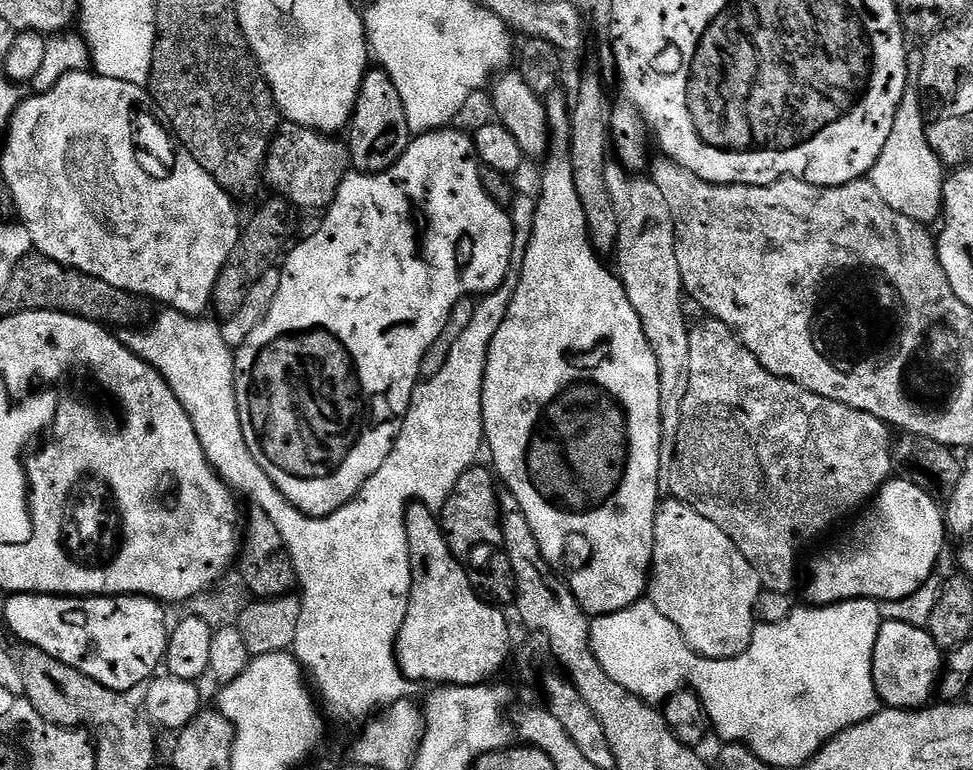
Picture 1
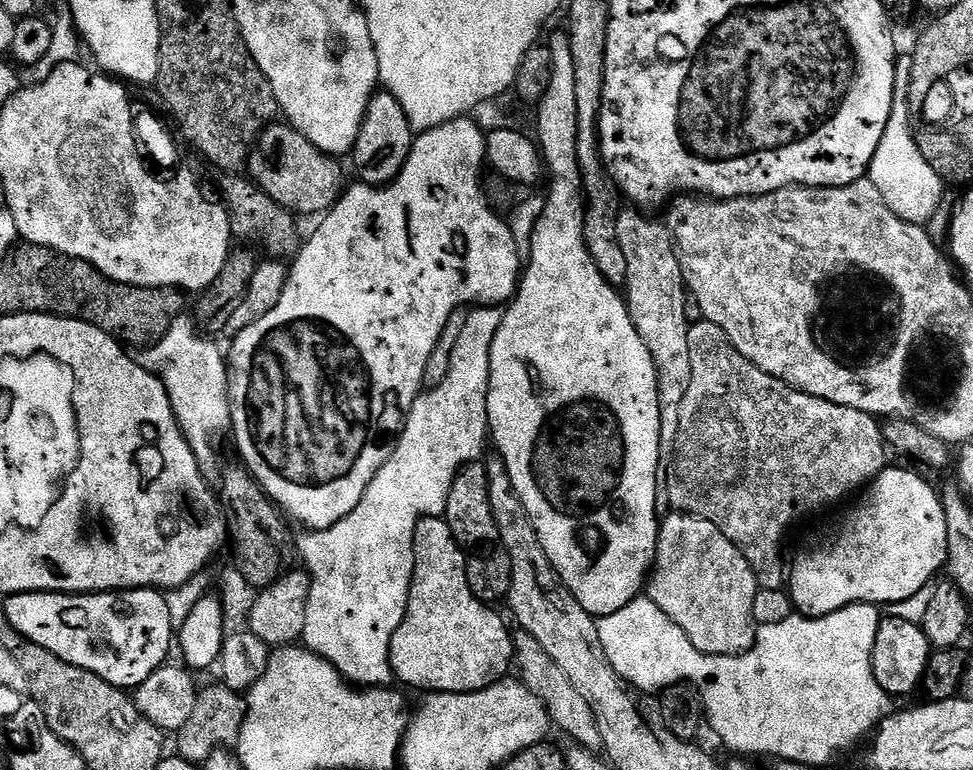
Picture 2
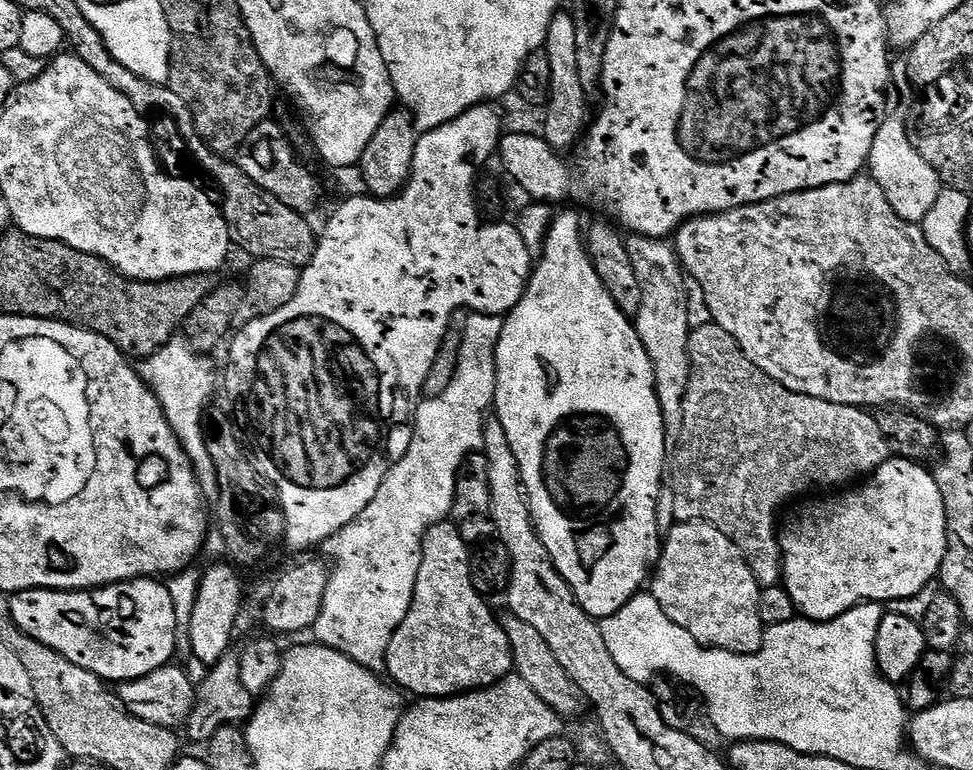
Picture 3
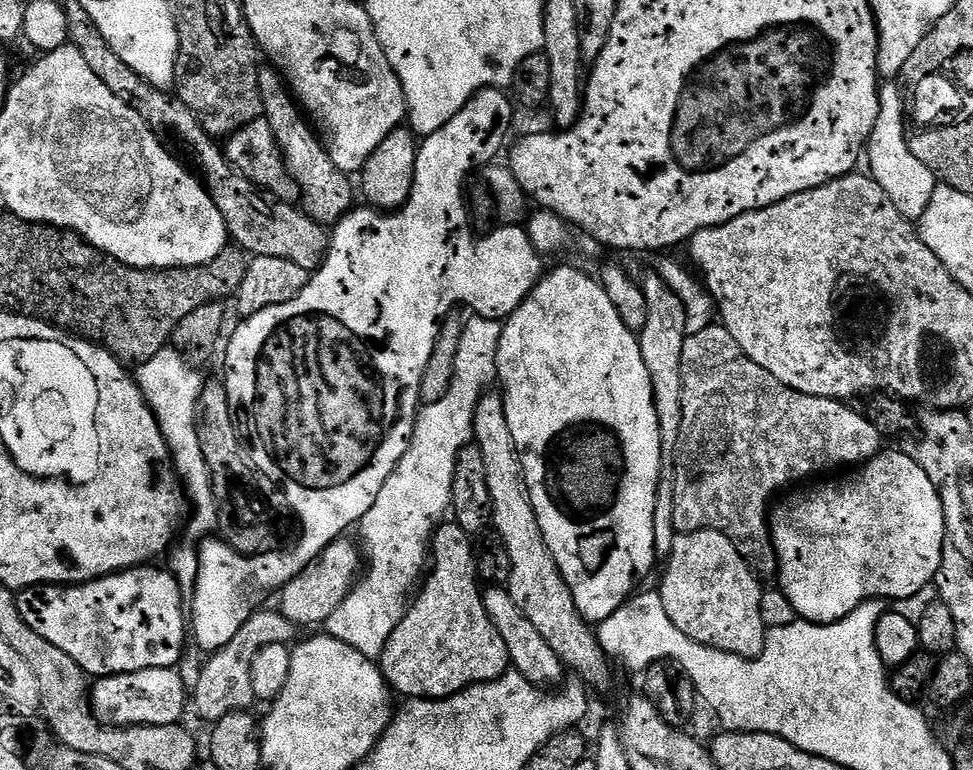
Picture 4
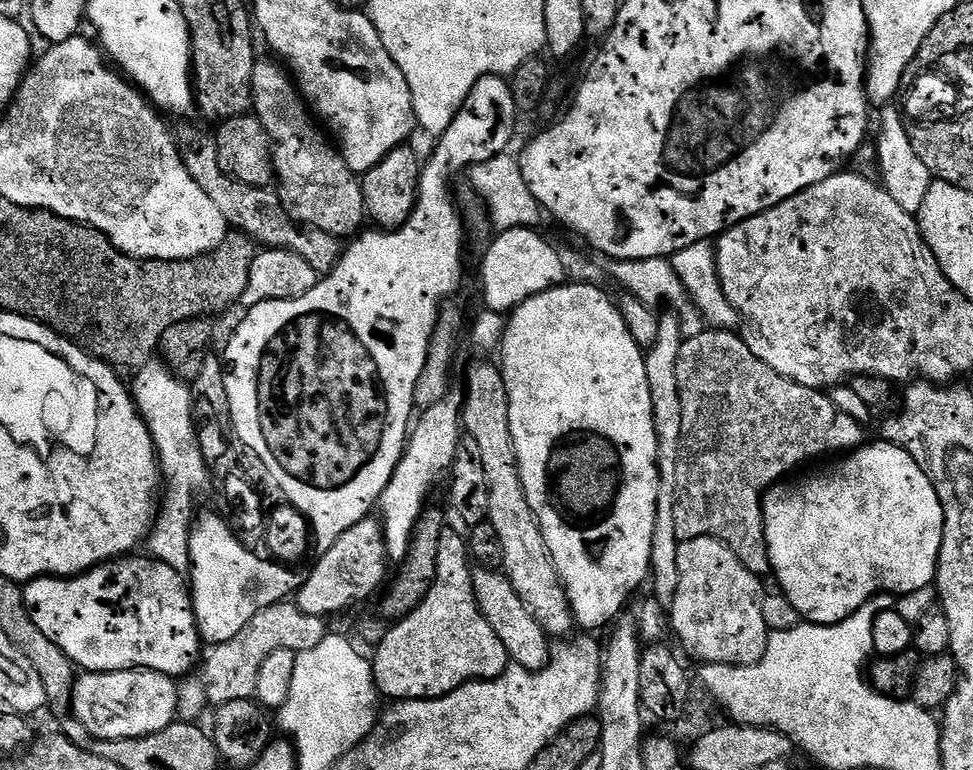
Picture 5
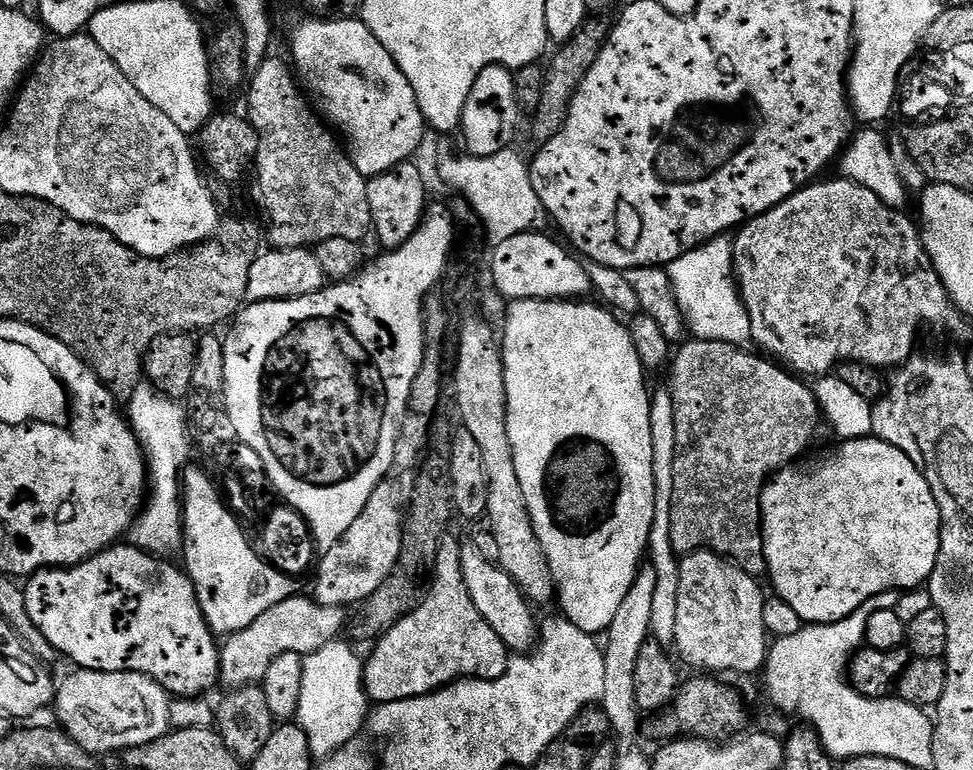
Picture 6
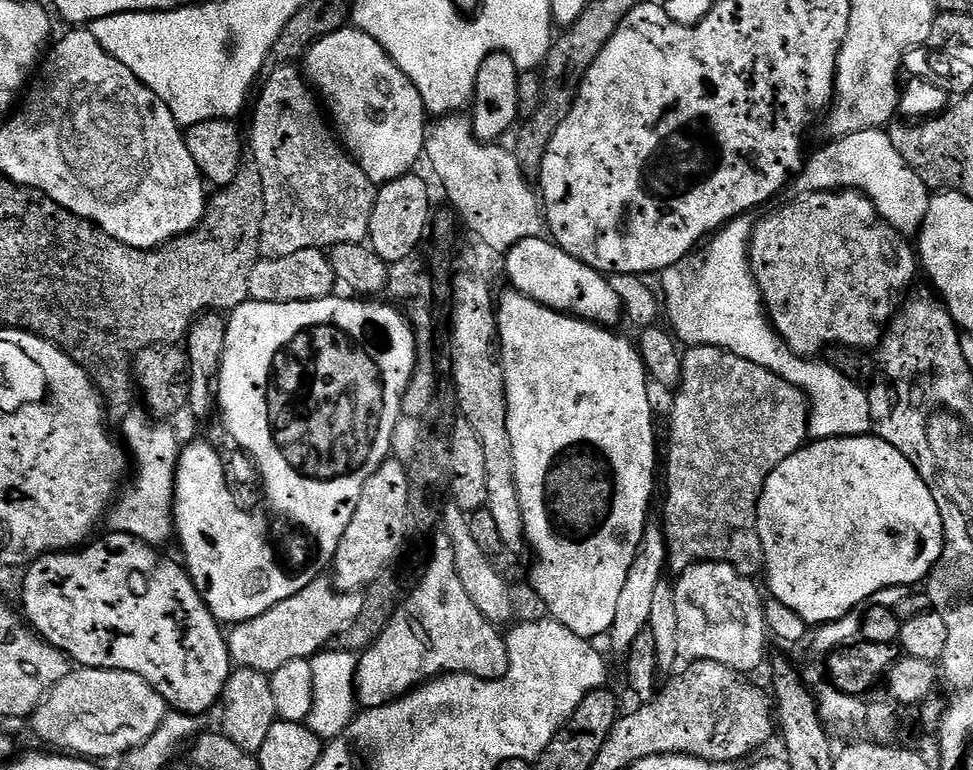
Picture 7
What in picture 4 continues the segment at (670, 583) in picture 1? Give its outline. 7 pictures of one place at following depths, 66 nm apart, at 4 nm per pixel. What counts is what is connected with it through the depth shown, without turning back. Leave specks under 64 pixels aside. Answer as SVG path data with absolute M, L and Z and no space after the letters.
M709 528L697 532L681 532L674 538L672 555L667 557L666 564L668 573L658 585L658 591L662 598L662 606L666 606L666 614L670 614L670 622L674 622L674 626L678 626L682 634L686 634L702 646L717 648L747 660L754 660L762 654L766 629L760 609L761 581L742 558L742 554L738 554L734 542L726 538L726 534L718 534Z

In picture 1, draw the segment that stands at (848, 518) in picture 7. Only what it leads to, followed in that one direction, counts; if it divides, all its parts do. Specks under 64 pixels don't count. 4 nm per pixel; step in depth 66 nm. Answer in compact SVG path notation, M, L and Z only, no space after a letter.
M889 479L880 487L871 505L872 517L864 520L856 528L856 537L849 544L841 546L837 552L824 556L816 564L812 577L808 580L808 596L813 605L841 604L843 600L887 600L904 599L914 594L919 587L934 576L936 563L944 552L946 537L946 516L936 505L936 500L924 488L919 488L912 480Z

